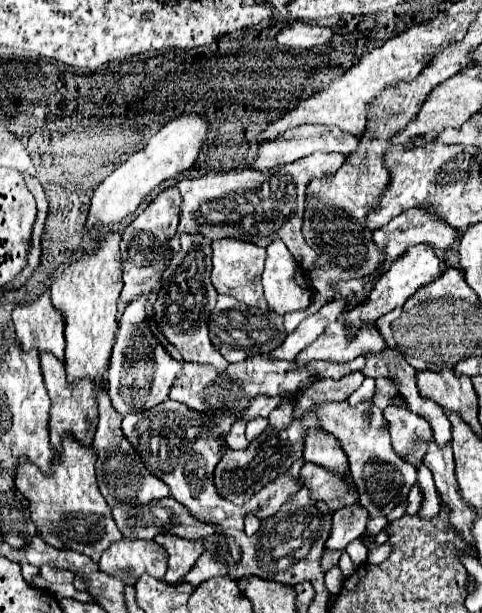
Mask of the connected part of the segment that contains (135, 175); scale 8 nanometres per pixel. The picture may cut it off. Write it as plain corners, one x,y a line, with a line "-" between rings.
200,113
180,115
178,119
164,125
148,141
148,145
144,149
134,153
124,165
120,165
110,177
106,177
94,189
88,219
86,219
86,229
92,231
92,229
98,229
98,227
108,227
108,225
120,223
128,215
134,215
138,205
142,203
142,199
152,189
156,189
162,181
172,179
174,175
180,175
182,171
186,171
194,165
194,161
198,159
198,155
204,147
204,141
208,139
208,131
210,131
208,117
200,115

